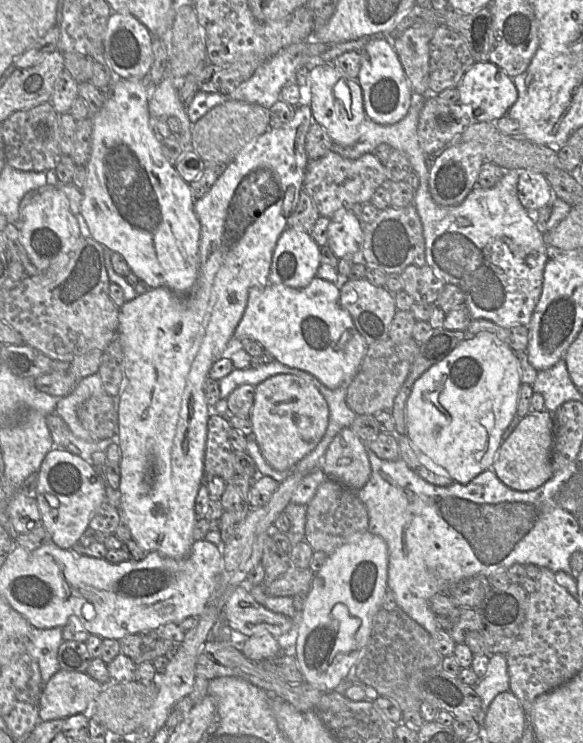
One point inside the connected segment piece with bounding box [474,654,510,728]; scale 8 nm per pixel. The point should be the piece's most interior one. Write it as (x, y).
(496, 680)

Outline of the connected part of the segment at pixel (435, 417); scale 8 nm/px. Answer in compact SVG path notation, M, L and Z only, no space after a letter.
M480 332L472 338L464 339L443 360L429 368L414 384L407 401L407 435L414 445L437 465L446 469L454 482L467 484L485 470L492 469L495 454L501 445L501 438L514 416L517 415L521 388L520 364L516 353L491 332Z

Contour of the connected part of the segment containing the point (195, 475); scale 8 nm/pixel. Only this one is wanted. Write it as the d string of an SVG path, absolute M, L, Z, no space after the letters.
M298 105L294 117L279 128L269 128L265 133L245 145L235 158L229 162L210 190L201 198L194 201L194 211L200 223L199 270L198 278L192 291L181 296L167 287L151 288L144 294L137 295L130 301L125 301L119 310L117 334L123 351L123 379L118 393L118 436L117 443L121 450L121 482L119 491L121 504L119 512L121 521L130 529L132 539L144 553L158 552L159 554L182 559L189 555L194 543L193 530L196 520L195 499L197 492L205 480L204 456L207 438L207 426L210 408L205 400L204 384L209 377L209 371L215 361L222 357L223 352L239 324L248 302L249 290L252 287L265 287L269 284L270 266L277 241L282 232L288 227L288 219L294 213L303 189L304 175L309 163L305 149L306 135L314 122L312 109L309 105Z

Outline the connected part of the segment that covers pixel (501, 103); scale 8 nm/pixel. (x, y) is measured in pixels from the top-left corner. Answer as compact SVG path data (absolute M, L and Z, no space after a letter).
M491 61L475 62L457 88L459 102L473 110L473 122L495 122L508 113L518 98L513 79Z

